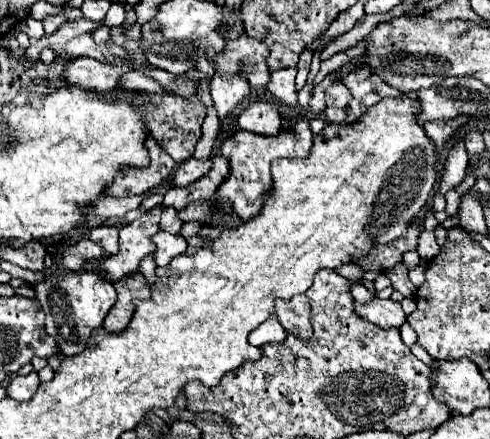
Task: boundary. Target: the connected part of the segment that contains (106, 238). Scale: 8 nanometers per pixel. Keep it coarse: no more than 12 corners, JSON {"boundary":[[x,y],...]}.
{"boundary":[[93,228],[89,238],[107,254],[119,252],[119,228]]}

